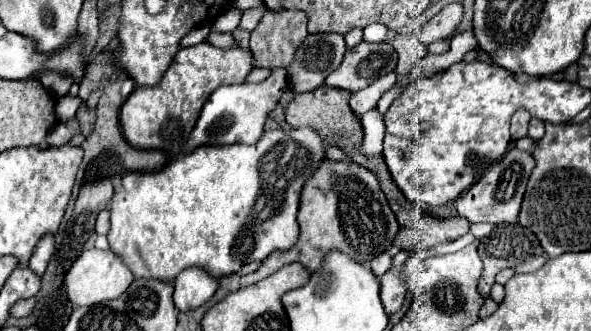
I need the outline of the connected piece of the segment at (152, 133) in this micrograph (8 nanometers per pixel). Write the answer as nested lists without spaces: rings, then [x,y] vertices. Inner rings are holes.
[[[201,42],[181,48],[157,86],[139,86],[123,102],[121,128],[127,142],[143,150],[163,150],[167,156],[181,152],[209,94],[223,84],[243,82],[253,68],[251,58],[251,52],[243,50],[239,44],[233,44],[231,48],[215,48],[209,42]]]

